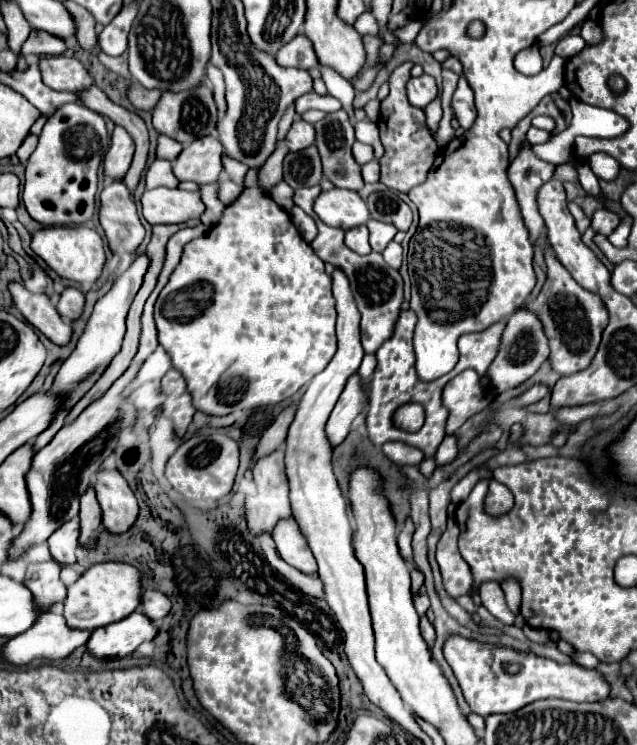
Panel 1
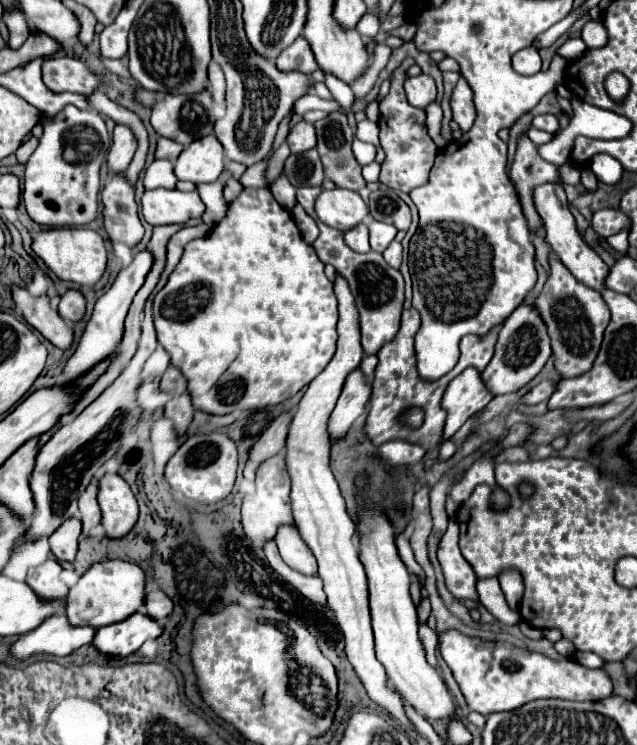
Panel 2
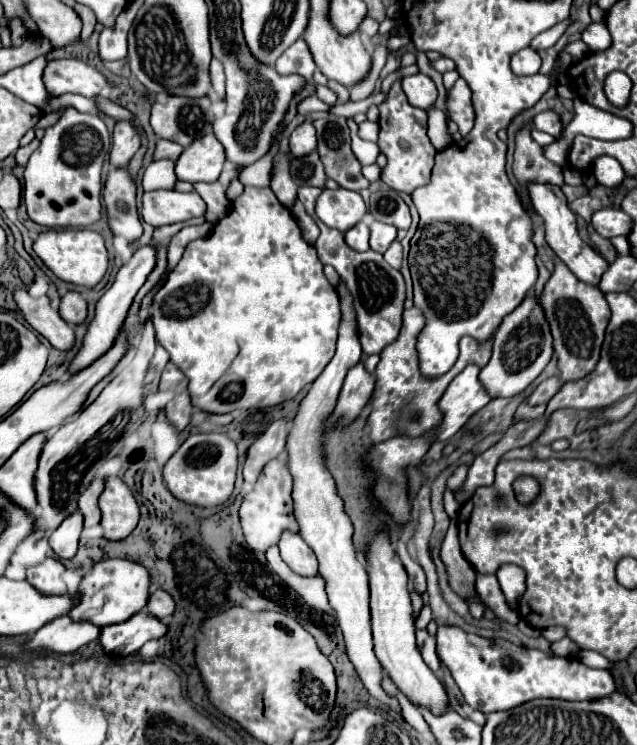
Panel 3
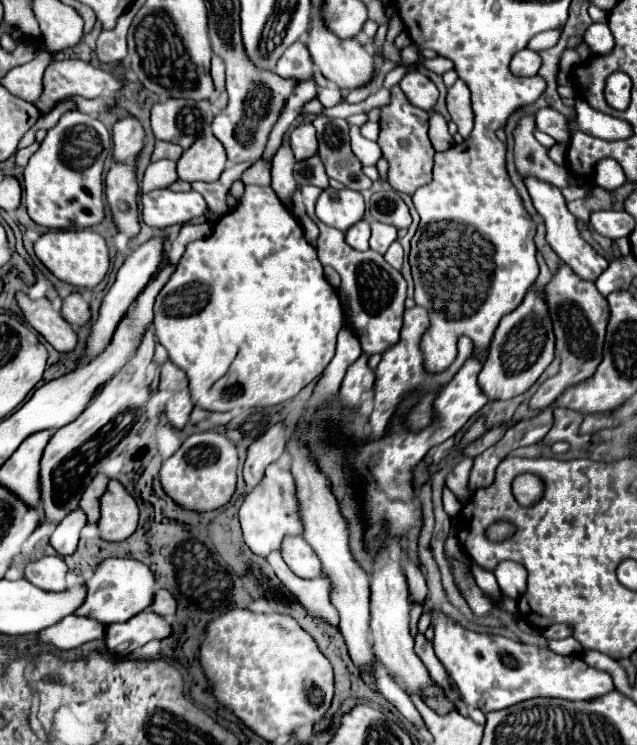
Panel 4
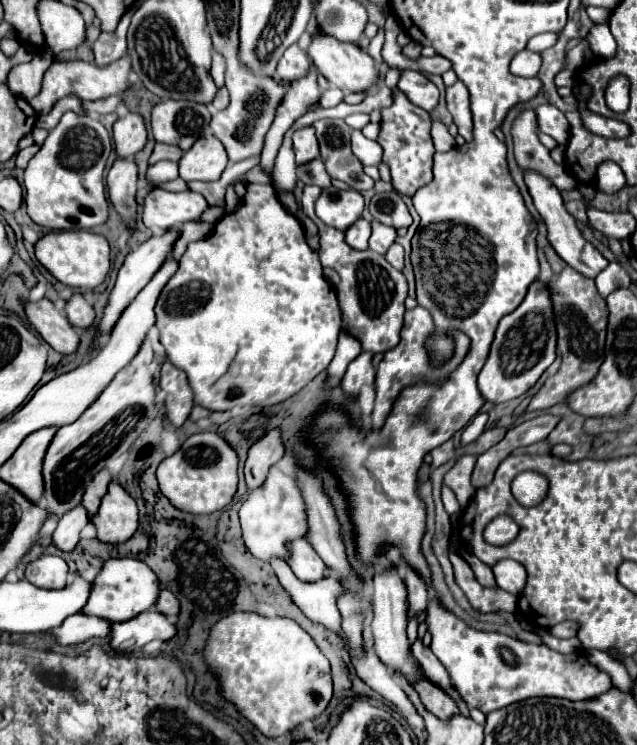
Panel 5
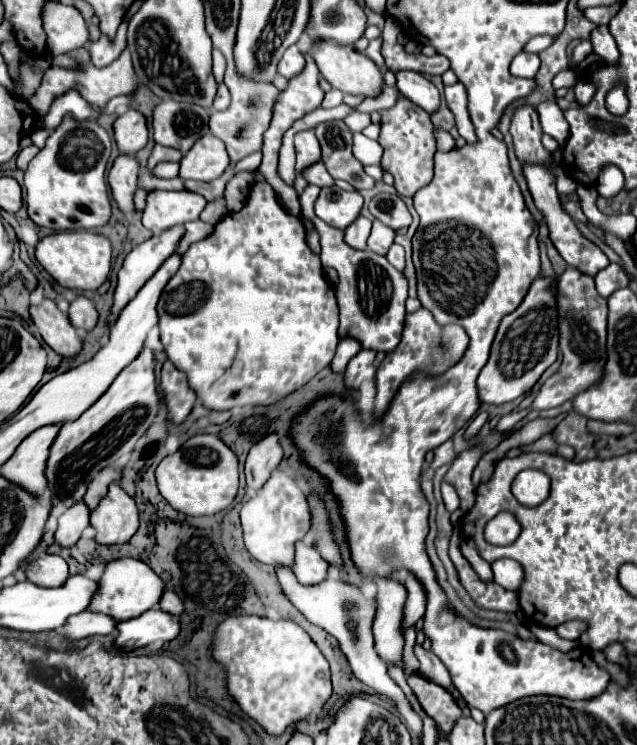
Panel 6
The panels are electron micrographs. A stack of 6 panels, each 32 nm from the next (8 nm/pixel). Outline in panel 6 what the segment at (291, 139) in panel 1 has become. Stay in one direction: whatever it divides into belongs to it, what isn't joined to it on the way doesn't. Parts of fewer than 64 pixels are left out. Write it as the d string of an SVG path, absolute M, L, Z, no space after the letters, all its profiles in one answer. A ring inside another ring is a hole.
M302 130L294 136L294 146L296 146L296 170L302 170L310 166L312 162L320 160L320 144L314 136L314 130Z

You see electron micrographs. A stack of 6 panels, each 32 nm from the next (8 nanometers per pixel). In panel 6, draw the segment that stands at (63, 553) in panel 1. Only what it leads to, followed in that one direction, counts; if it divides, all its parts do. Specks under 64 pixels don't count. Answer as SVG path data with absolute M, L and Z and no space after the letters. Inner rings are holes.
M78 502L76 506L68 508L58 518L58 530L54 534L56 542L62 548L72 548L78 542L78 538L82 534L82 528L88 526L88 518L90 518L90 510L86 508L84 502Z

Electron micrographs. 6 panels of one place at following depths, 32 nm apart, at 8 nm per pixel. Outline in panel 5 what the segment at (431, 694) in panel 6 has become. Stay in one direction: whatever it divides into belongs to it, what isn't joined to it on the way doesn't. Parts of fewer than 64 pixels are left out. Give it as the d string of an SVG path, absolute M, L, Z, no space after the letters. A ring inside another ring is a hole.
M418 682L414 688L420 694L420 700L424 702L424 706L438 718L448 718L452 714L458 714L454 700L432 682Z

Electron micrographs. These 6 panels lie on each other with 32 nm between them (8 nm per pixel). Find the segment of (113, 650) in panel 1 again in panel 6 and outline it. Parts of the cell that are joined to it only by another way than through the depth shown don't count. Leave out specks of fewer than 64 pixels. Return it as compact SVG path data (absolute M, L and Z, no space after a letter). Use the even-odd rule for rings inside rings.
M152 608L152 610L144 612L144 616L138 616L138 618L126 620L126 622L118 622L114 646L118 650L132 652L132 650L142 648L156 640L170 642L178 636L178 632L180 632L178 620L172 620L170 614Z

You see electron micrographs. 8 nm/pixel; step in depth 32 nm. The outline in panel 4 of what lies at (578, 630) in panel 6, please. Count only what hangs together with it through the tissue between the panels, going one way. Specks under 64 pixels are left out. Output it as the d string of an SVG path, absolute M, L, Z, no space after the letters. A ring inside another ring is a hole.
M554 624L554 626L546 628L546 630L542 632L542 636L544 636L544 638L548 638L548 640L566 638L566 636L570 636L570 628L568 628L568 626L564 626L564 624Z

